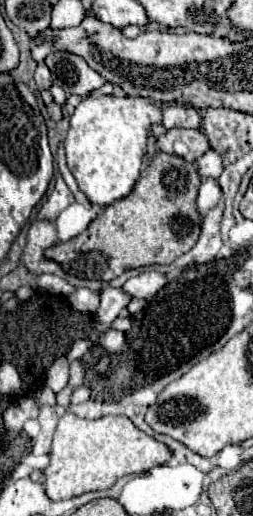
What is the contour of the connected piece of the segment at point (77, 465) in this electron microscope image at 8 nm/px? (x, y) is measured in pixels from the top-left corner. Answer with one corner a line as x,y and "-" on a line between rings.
64,414
54,432
44,486
48,498
68,500
92,490
108,490
118,478
148,472
154,466
166,464
166,460
170,460
170,448
136,428
126,416
82,420
74,414

